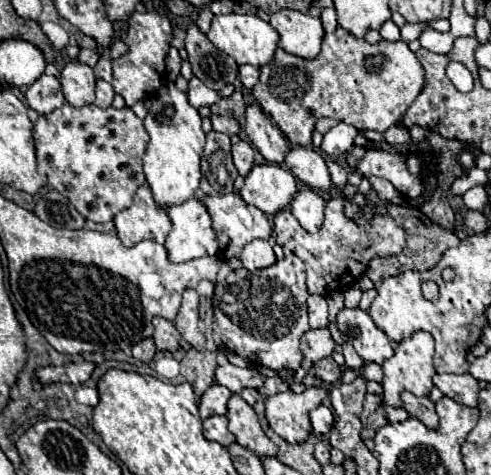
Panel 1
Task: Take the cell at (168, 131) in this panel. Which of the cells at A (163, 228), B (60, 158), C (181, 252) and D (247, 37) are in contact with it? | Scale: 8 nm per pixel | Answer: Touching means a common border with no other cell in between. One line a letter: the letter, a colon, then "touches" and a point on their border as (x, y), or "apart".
A: touches (154, 199)
B: touches (144, 152)
C: touches (182, 202)
D: apart

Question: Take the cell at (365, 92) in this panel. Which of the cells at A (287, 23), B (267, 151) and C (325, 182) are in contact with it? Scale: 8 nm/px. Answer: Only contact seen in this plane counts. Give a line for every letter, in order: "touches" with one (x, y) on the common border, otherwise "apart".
A: touches (301, 56)
B: touches (275, 123)
C: touches (302, 146)

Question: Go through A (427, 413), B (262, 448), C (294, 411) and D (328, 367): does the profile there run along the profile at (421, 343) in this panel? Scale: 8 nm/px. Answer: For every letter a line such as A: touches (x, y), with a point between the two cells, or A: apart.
A: touches (412, 394)
B: apart
C: apart
D: apart

